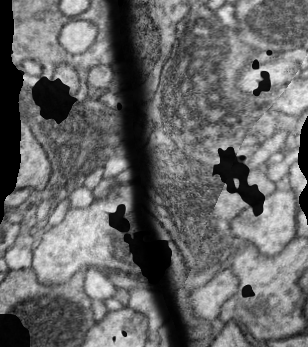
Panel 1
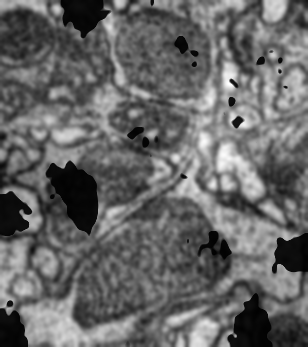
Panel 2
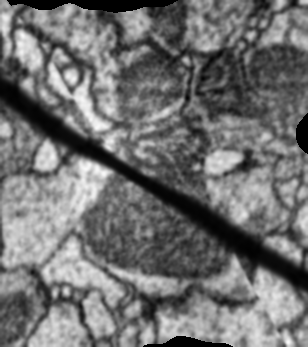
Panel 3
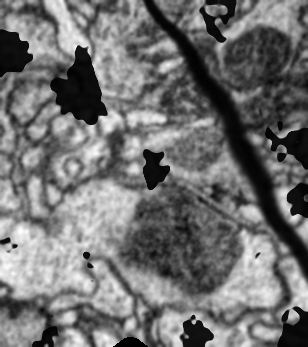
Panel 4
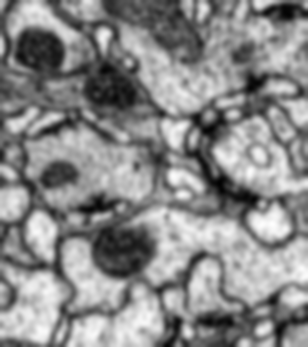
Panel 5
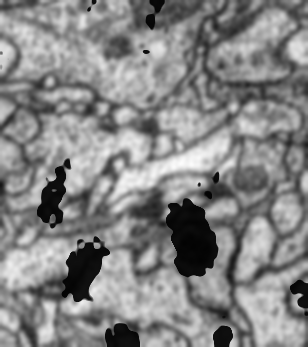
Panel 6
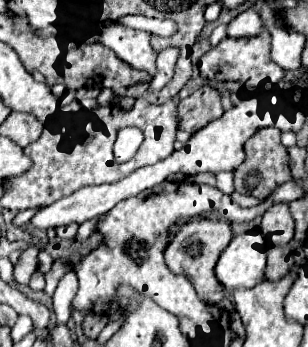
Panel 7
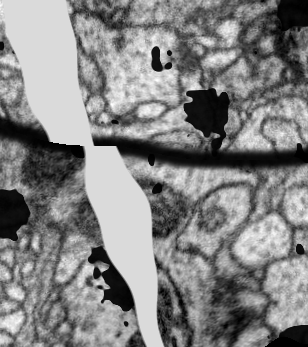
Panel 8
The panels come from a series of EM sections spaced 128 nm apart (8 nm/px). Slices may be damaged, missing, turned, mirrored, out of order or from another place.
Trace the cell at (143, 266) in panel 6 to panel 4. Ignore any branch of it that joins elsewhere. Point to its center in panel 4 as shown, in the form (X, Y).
(143, 315)

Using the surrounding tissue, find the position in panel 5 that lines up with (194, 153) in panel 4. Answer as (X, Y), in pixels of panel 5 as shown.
(137, 167)

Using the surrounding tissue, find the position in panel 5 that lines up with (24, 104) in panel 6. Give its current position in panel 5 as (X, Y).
(283, 104)

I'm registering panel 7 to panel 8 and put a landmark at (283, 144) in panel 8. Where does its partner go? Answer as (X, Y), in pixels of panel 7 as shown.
(261, 129)

